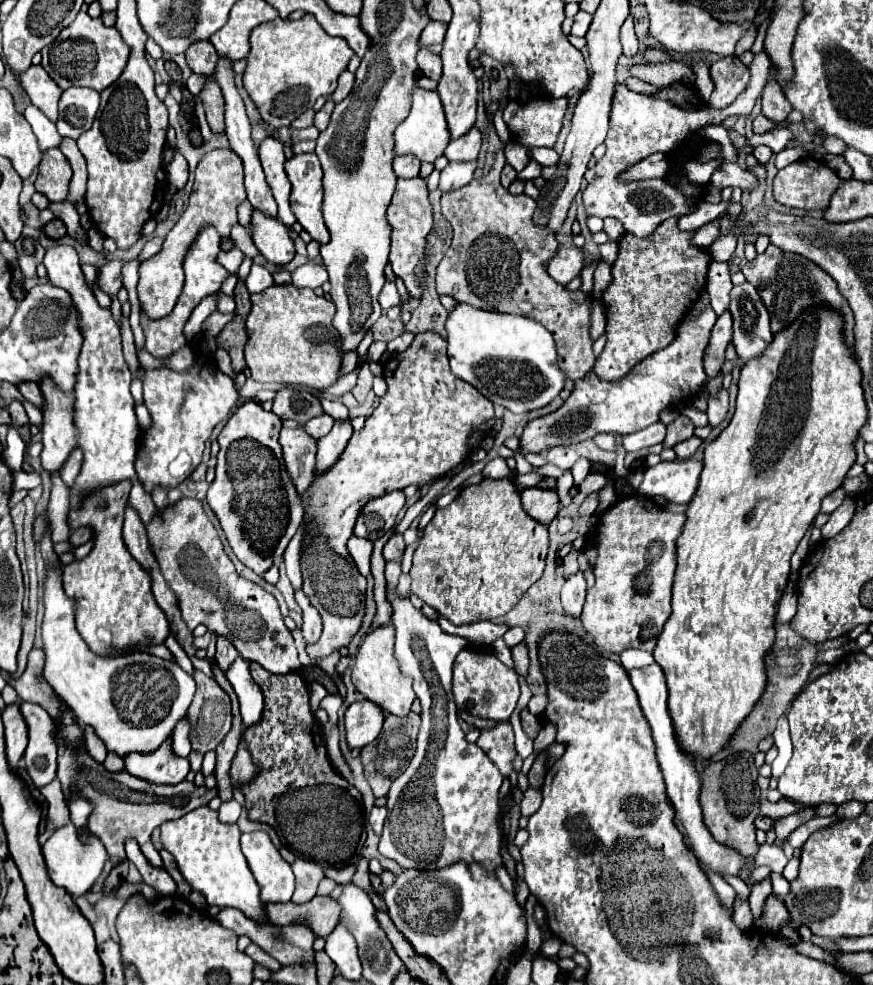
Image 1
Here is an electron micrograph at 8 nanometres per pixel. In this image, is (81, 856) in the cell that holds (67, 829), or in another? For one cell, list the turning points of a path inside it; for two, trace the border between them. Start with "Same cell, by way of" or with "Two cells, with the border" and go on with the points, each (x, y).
Same cell, by way of (70, 843)

